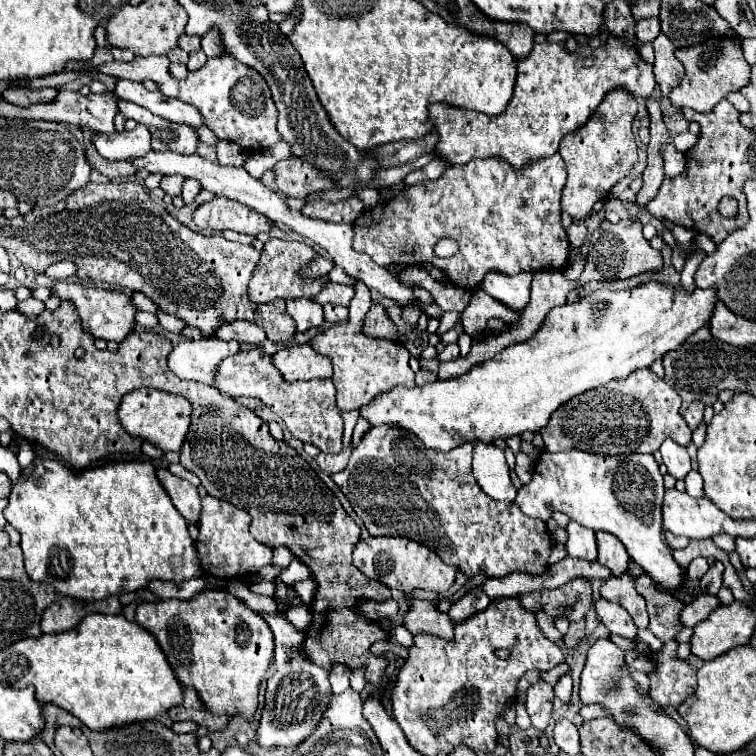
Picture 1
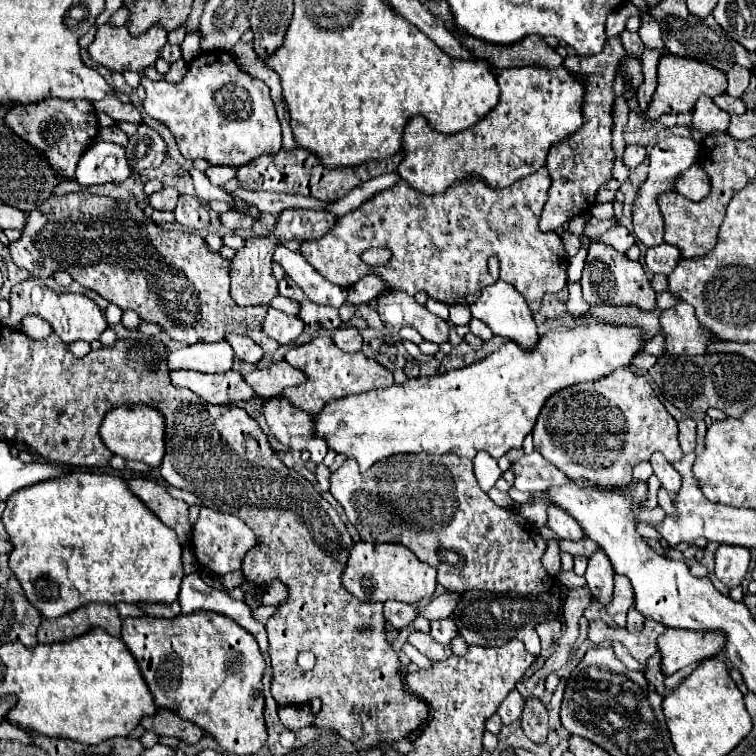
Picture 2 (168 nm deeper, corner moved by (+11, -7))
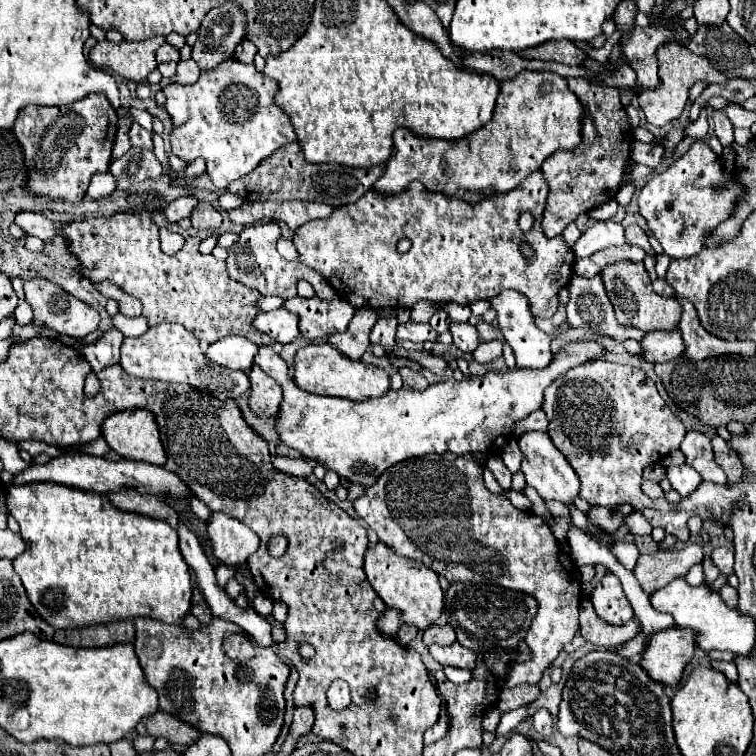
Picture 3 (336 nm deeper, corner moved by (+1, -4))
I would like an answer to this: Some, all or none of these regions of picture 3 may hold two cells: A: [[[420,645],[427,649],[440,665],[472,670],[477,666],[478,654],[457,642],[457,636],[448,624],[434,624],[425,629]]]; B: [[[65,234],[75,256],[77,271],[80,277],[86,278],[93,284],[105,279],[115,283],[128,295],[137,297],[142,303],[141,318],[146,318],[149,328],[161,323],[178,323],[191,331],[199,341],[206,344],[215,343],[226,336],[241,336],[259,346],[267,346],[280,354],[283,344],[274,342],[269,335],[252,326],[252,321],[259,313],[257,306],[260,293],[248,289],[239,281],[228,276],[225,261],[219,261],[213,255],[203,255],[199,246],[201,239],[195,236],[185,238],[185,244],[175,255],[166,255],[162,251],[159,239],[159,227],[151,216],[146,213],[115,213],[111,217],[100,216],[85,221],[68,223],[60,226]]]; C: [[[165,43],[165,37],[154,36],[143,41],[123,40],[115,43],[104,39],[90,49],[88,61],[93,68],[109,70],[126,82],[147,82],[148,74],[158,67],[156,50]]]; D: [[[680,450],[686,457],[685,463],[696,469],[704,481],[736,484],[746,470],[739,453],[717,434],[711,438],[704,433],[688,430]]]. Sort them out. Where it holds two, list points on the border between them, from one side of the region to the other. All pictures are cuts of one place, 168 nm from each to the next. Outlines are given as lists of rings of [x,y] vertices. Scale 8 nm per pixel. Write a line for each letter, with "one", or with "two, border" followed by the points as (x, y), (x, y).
A: two, border (456, 642), (451, 642), (445, 646), (434, 643), (426, 648)
B: one
C: one
D: two, border (711, 438), (710, 444), (714, 460), (722, 469), (727, 481)

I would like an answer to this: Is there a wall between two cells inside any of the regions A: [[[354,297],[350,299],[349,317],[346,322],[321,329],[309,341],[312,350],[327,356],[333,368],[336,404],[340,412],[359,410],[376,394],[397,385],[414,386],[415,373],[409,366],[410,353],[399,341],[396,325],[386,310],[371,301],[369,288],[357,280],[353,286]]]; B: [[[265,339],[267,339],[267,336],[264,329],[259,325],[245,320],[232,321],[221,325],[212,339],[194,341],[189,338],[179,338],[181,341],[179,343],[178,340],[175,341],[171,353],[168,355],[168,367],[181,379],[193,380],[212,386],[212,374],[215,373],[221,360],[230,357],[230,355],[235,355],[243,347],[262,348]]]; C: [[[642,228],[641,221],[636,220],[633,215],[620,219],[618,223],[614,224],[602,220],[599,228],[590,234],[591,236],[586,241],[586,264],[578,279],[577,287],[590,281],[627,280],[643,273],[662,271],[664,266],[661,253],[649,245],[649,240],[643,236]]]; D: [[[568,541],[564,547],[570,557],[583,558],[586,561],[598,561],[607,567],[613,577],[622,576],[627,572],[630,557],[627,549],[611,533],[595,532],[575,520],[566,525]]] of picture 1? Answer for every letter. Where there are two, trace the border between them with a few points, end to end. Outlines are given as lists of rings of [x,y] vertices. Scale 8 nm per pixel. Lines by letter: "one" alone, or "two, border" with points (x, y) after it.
A: two, border (372, 303), (362, 318), (360, 330), (365, 335), (372, 336), (375, 339), (397, 340)
B: two, border (213, 336), (217, 336), (222, 340), (234, 339), (243, 346)
C: one
D: two, border (596, 532), (596, 546), (596, 560)

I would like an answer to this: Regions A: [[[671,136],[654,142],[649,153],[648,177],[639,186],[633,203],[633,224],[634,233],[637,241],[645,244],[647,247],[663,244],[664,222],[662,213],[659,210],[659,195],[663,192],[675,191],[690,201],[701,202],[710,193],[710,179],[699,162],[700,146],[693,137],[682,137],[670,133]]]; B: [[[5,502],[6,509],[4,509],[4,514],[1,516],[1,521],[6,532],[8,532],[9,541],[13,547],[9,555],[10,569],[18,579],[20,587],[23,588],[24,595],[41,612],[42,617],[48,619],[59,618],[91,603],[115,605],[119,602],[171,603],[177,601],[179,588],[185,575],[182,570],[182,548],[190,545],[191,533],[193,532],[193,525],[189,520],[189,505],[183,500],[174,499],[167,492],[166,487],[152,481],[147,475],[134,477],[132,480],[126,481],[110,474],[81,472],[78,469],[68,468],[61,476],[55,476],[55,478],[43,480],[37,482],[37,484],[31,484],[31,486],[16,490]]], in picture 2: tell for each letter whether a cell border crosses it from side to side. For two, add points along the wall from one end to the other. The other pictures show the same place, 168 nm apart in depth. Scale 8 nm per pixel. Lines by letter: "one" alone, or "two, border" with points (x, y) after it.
A: two, border (696, 161), (673, 180), (672, 187), (674, 190)
B: two, border (127, 481), (128, 488), (176, 534), (177, 540), (182, 547)

